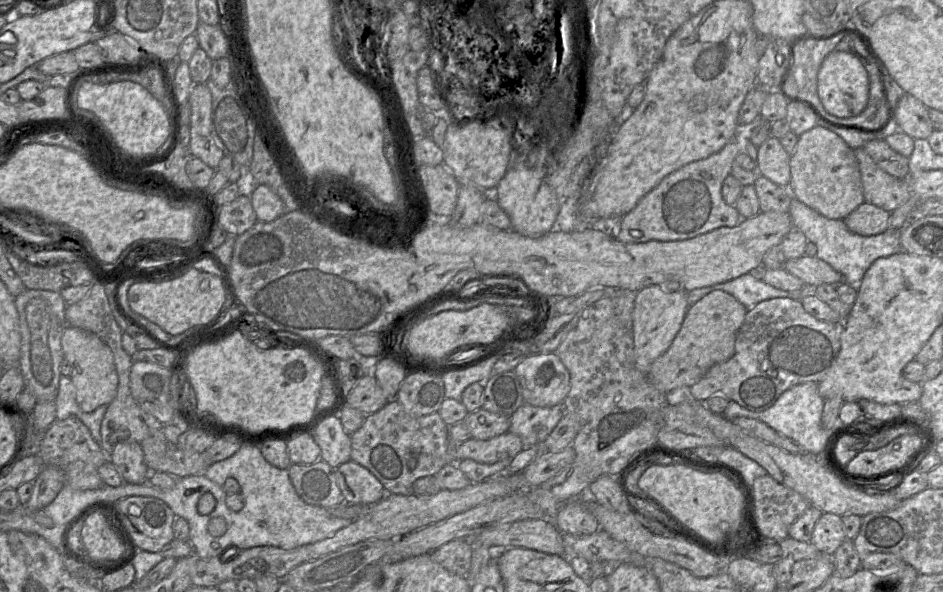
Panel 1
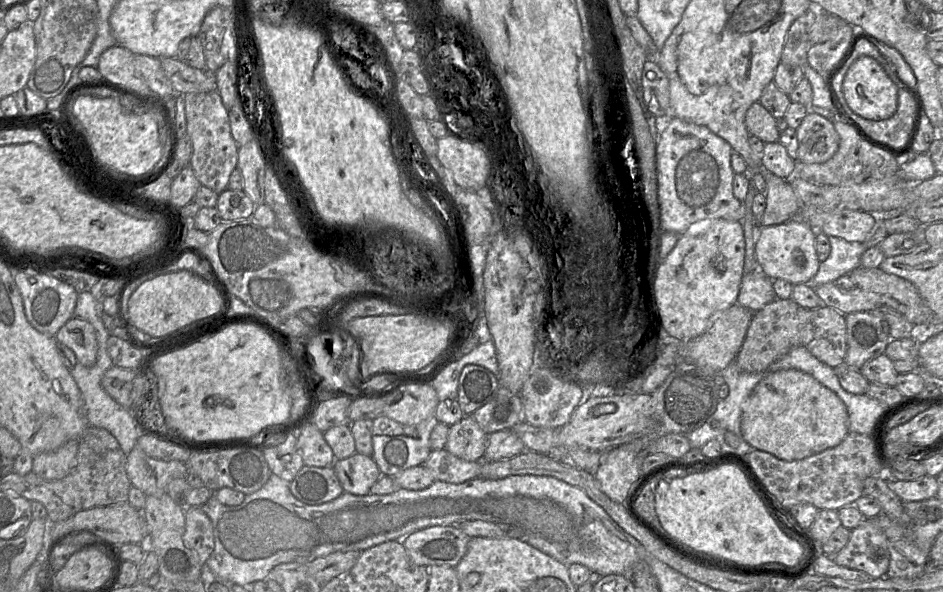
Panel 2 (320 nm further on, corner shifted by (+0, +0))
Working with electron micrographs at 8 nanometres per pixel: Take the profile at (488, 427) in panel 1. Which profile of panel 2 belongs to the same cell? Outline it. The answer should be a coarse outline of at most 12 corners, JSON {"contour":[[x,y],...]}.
{"contour":[[472,416],[450,426],[445,449],[482,461],[488,436]]}

